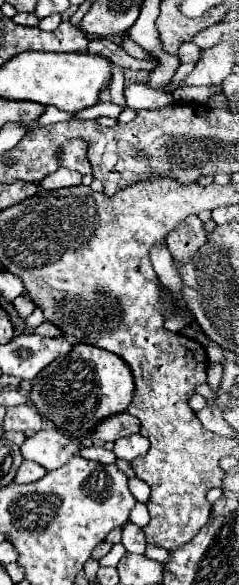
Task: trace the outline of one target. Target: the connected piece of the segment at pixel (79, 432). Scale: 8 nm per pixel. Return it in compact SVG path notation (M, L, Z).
M79 343L69 355L55 359L39 377L35 377L29 391L29 401L39 415L51 421L65 437L87 439L91 437L97 421L123 413L133 399L133 375L131 369L115 353L105 353L99 347Z

